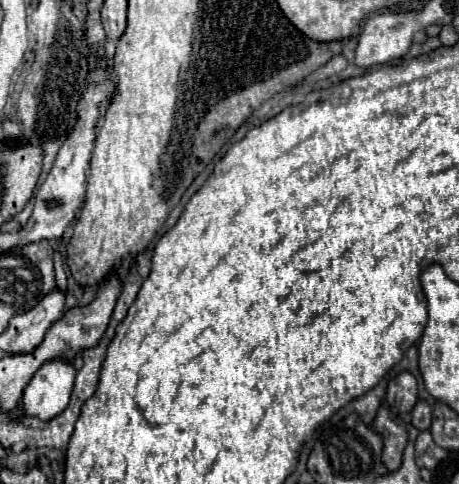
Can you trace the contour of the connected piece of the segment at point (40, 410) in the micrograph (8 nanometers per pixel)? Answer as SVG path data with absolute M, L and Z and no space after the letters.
M51 359L39 367L23 393L23 409L41 421L49 421L69 405L75 367L65 359Z

